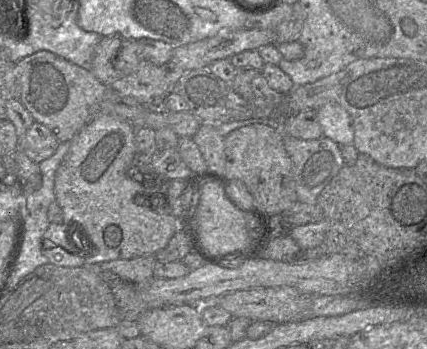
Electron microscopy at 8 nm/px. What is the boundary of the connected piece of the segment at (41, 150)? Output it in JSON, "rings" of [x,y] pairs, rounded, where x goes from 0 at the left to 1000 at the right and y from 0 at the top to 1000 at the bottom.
{"rings":[[[80,350],[56,395],[56,438],[82,467],[117,453],[138,418],[124,378],[105,358]]]}

